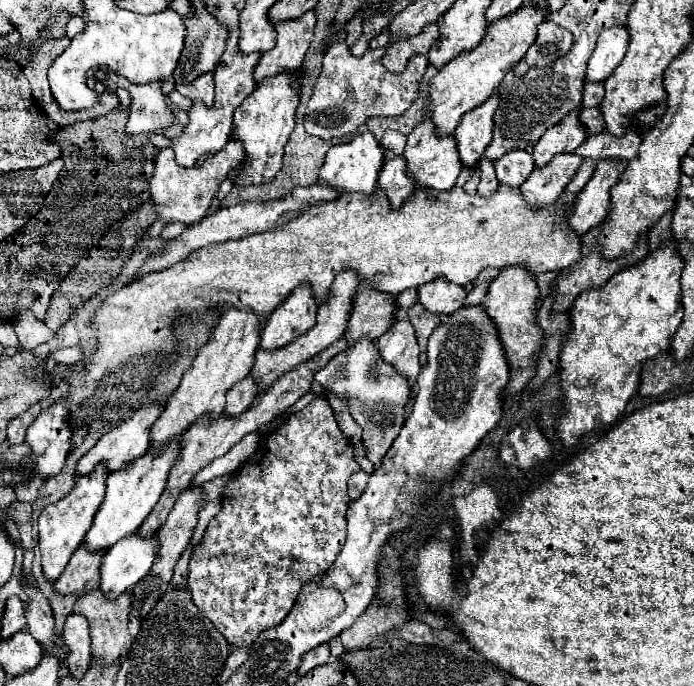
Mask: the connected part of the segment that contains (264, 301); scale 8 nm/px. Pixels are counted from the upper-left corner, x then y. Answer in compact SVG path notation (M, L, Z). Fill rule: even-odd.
M314 183L310 187L294 187L286 197L278 201L244 201L226 209L218 209L212 215L206 215L200 223L184 229L180 237L170 239L162 247L162 251L150 255L146 263L134 273L134 279L138 281L118 289L96 309L94 317L90 319L90 325L96 329L96 349L90 355L90 359L84 359L82 365L58 363L48 373L48 379L52 381L52 385L60 381L68 385L68 389L62 393L62 399L66 399L70 407L68 423L74 435L74 443L84 443L84 439L86 443L96 443L102 435L106 435L106 431L112 431L114 427L118 427L118 423L122 423L122 419L102 419L102 417L126 417L130 415L130 411L136 411L140 405L146 405L156 399L166 401L174 393L184 371L192 367L194 355L198 353L198 345L202 341L200 337L208 329L206 325L188 327L194 333L178 337L178 345L176 345L174 327L180 321L180 317L188 317L190 323L198 323L202 315L206 313L222 313L226 309L250 309L258 315L260 321L266 323L268 315L302 283L310 285L314 301L318 305L326 303L334 277L344 269L356 271L362 283L368 281L370 287L380 293L398 295L404 289L418 287L434 279L446 279L456 285L466 285L474 281L478 273L486 267L504 269L504 267L518 265L518 267L526 267L532 275L546 273L546 271L562 271L582 257L580 237L574 231L570 231L570 227L566 227L568 225L566 215L572 203L564 209L560 209L558 203L554 203L546 209L532 211L526 207L526 201L522 199L520 189L500 185L496 193L498 195L488 197L488 199L474 195L468 201L462 201L460 189L454 187L448 193L442 193L438 201L430 203L424 191L414 191L414 195L406 201L406 205L402 205L396 211L390 207L386 195L380 189L374 191L372 195L364 195L364 193L340 195L330 185ZM106 363L108 363L108 371L96 371L96 369L102 369Z

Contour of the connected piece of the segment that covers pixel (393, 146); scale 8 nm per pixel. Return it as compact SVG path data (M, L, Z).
M387 132L380 141L385 149L394 151L397 156L403 154L407 138L400 132Z

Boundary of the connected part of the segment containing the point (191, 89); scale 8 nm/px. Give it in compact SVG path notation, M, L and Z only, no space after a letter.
M202 73L198 79L194 79L192 83L174 83L176 91L190 97L190 99L200 99L206 105L212 105L214 99L214 81L212 81L212 73Z

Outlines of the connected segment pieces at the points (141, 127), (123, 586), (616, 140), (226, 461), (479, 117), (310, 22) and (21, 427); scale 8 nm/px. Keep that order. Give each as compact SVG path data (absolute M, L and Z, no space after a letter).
M109 72L104 81L110 87L128 89L132 97L130 115L126 123L126 133L140 135L140 133L162 133L164 127L174 123L172 111L166 105L166 95L160 91L160 83L146 83L146 85L130 85L124 77L118 77Z
M128 535L106 551L100 565L100 591L106 599L116 599L134 587L152 567L156 553L156 539Z
M606 131L588 137L578 151L574 151L580 157L592 157L596 161L600 159L634 159L638 155L642 139L636 131L628 131L624 137L614 137Z
M252 431L246 437L242 437L226 455L214 459L208 467L204 467L192 481L192 486L202 485L202 483L212 481L212 479L222 477L222 475L230 475L256 451L256 445L258 445L258 433Z
M494 93L490 99L486 99L482 105L472 109L464 115L462 123L454 131L458 155L462 159L462 169L476 165L482 151L490 143L492 137L492 115L498 107L498 93Z
M314 11L304 13L300 19L278 23L276 47L260 57L258 65L254 67L254 83L260 85L268 77L296 71L296 67L302 65L306 51L310 47L314 25L316 25Z
M32 405L30 409L10 421L7 428L7 440L15 445L22 444L25 441L28 427L36 419L36 415L38 415L40 411L42 411L40 405Z

